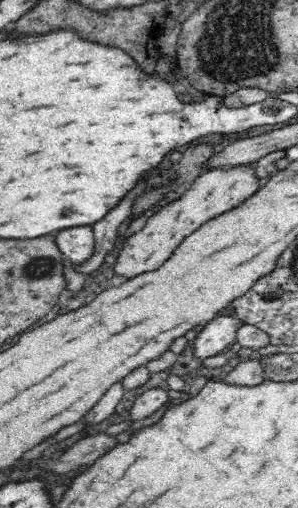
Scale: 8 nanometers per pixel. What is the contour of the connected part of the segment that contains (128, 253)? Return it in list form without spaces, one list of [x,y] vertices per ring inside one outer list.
[[[251,164],[205,171],[204,175],[193,180],[191,189],[187,189],[176,201],[164,202],[156,208],[155,215],[148,218],[140,231],[125,240],[114,263],[114,273],[131,279],[161,267],[196,229],[251,198],[260,189],[259,180]]]

